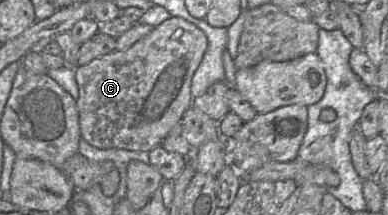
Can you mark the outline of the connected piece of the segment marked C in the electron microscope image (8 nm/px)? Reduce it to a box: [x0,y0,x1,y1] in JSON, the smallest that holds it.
[75,16,207,152]

